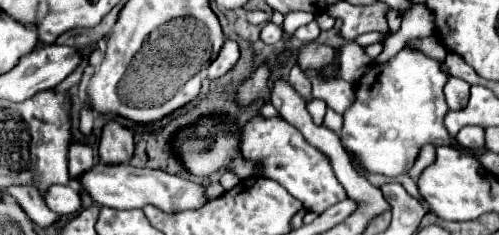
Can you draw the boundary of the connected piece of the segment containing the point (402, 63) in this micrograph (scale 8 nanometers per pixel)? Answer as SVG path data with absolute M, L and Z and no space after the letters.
M408 48L400 50L386 64L368 70L356 84L356 102L344 112L344 150L360 162L364 172L394 178L412 166L422 144L450 146L454 138L442 122L448 112L442 92L446 80L448 76L436 60Z

